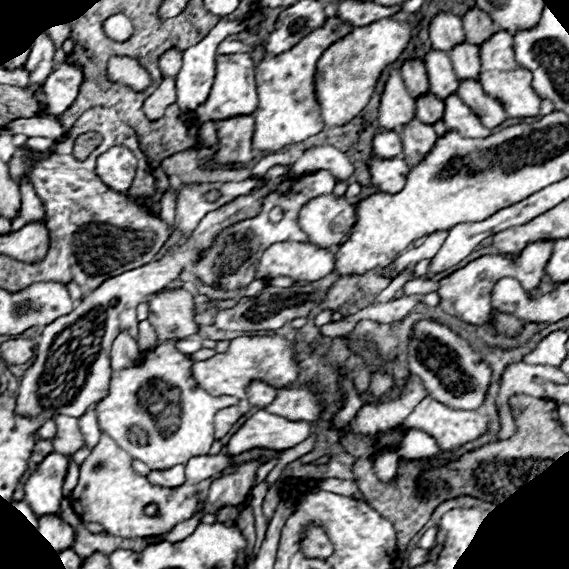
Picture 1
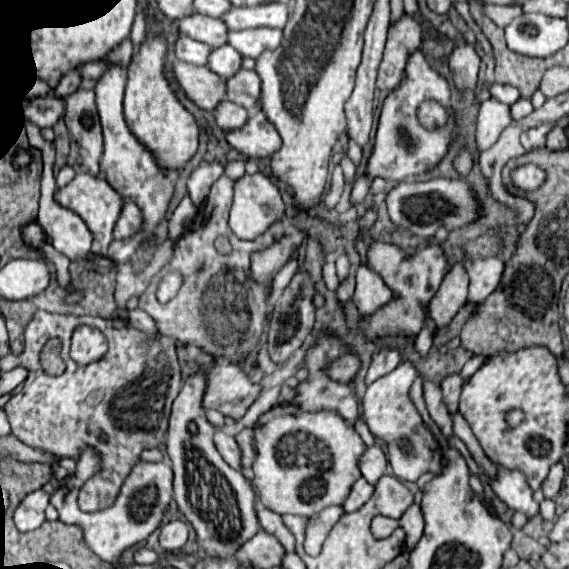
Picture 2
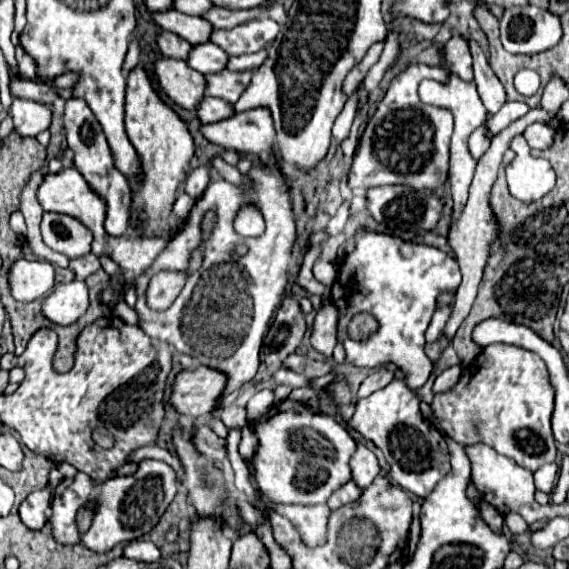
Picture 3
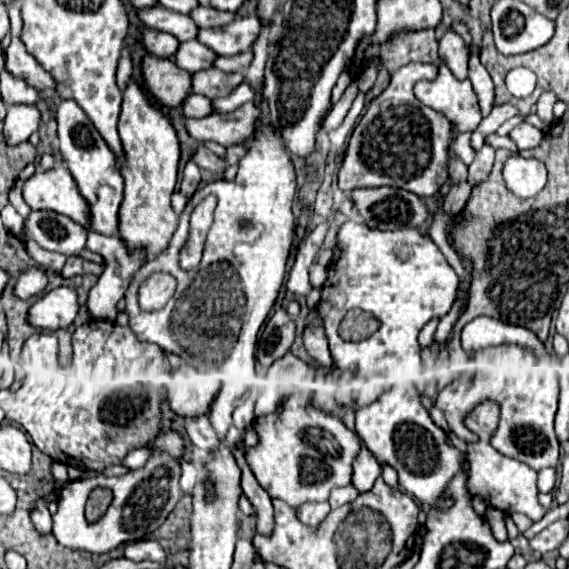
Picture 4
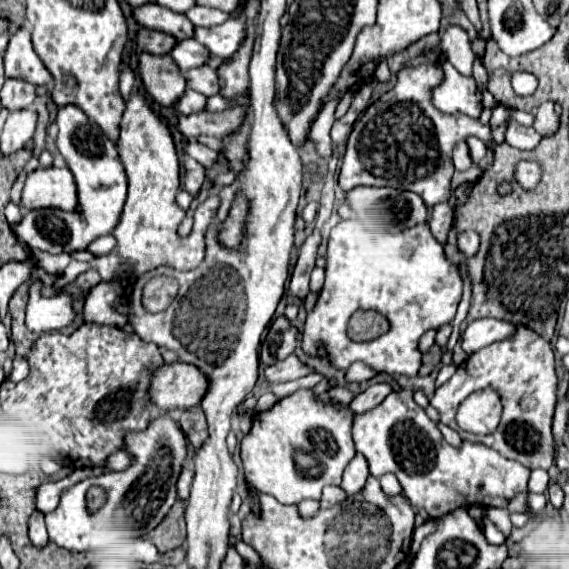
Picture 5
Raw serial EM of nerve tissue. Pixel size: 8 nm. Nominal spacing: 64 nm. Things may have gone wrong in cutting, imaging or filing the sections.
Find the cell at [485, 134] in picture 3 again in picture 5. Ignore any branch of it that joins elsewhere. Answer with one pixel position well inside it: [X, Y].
[461, 156]

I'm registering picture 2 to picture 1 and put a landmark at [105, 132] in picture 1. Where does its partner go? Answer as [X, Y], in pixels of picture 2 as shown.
[54, 333]

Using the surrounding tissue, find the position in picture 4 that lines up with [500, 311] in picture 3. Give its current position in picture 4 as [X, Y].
[495, 311]

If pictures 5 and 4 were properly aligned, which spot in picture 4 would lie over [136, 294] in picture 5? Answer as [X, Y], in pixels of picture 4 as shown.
[131, 294]

